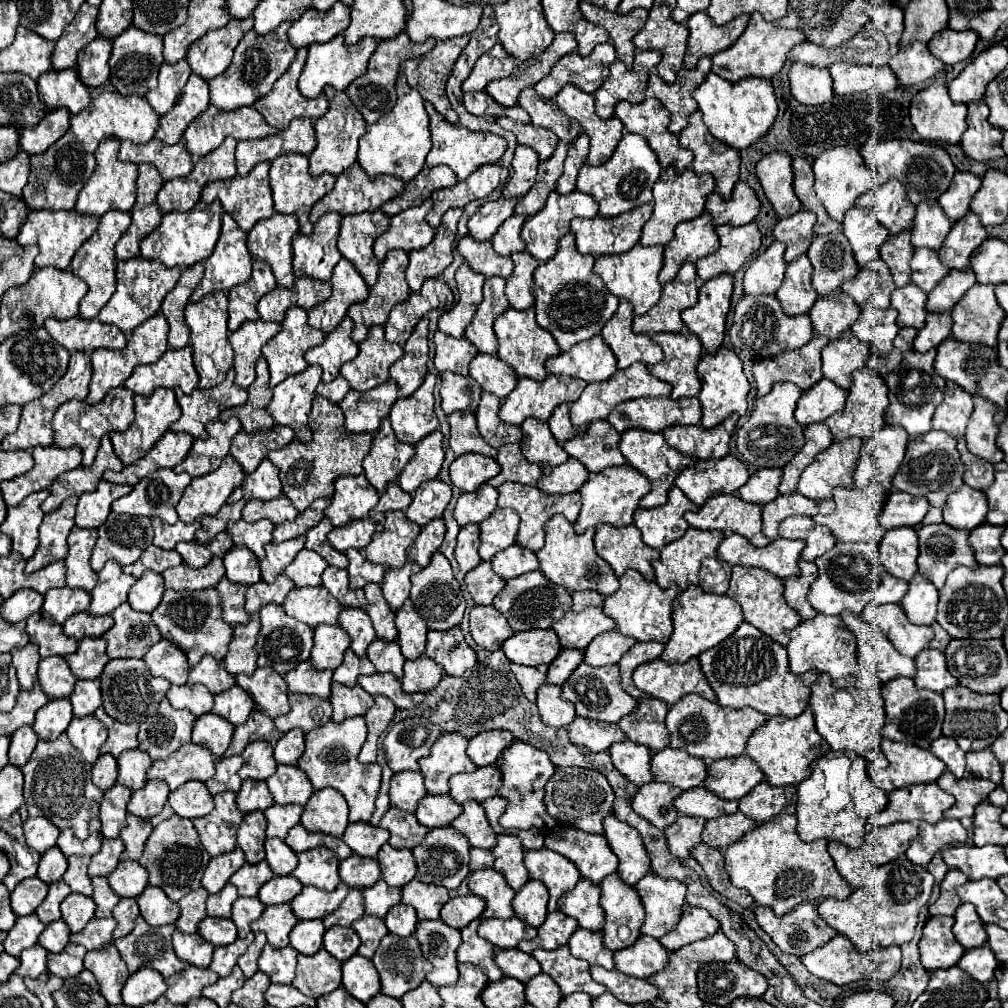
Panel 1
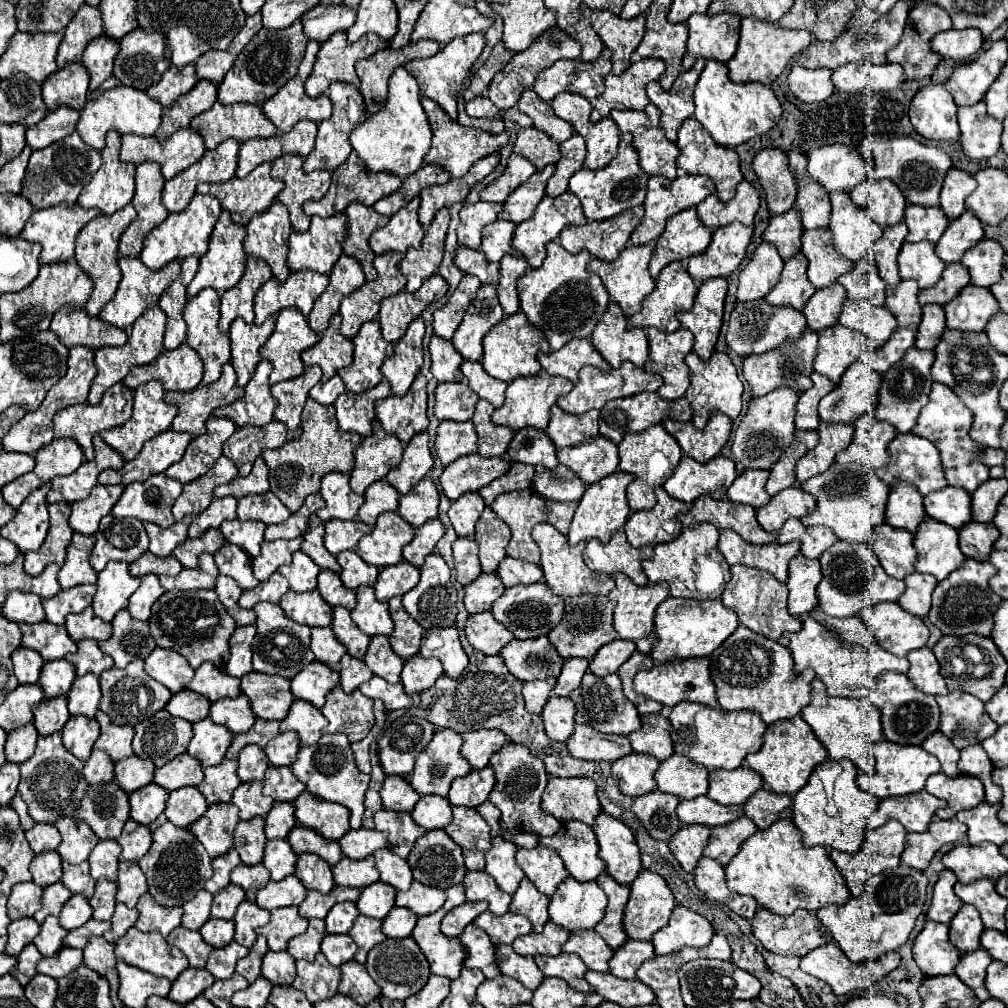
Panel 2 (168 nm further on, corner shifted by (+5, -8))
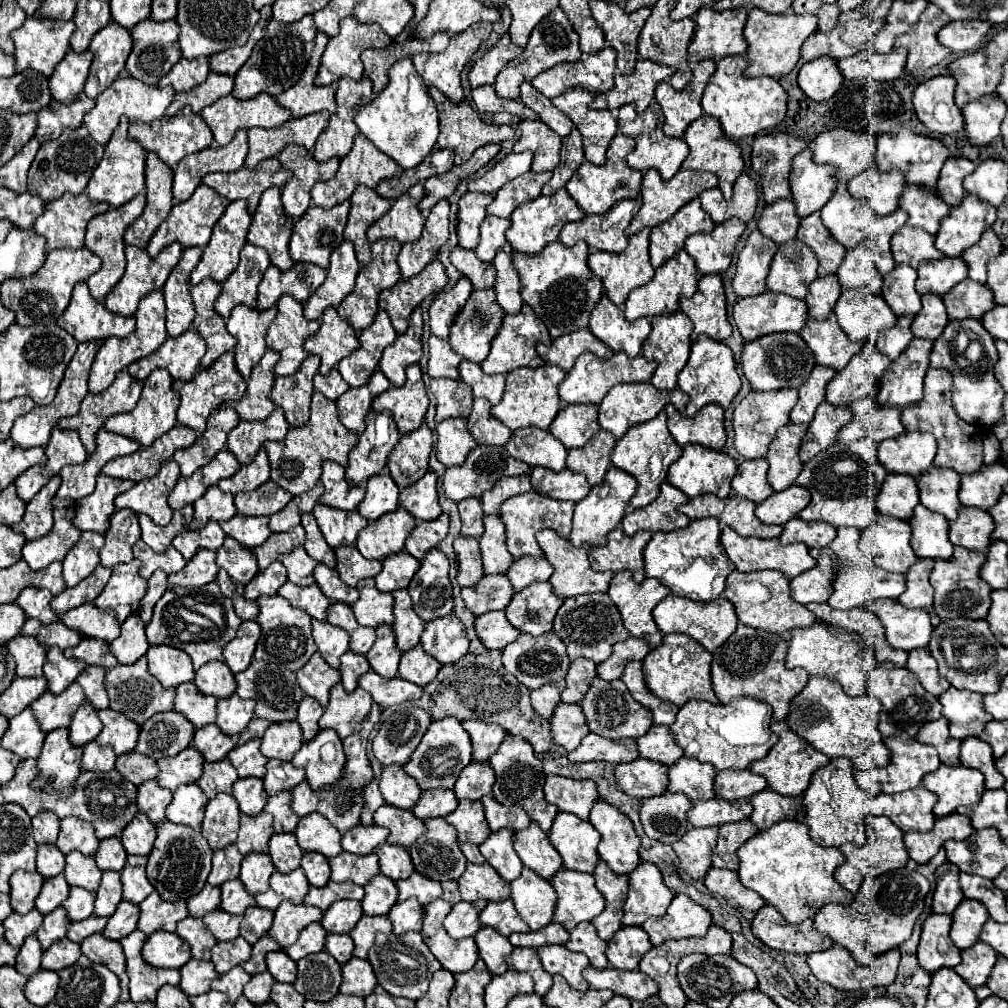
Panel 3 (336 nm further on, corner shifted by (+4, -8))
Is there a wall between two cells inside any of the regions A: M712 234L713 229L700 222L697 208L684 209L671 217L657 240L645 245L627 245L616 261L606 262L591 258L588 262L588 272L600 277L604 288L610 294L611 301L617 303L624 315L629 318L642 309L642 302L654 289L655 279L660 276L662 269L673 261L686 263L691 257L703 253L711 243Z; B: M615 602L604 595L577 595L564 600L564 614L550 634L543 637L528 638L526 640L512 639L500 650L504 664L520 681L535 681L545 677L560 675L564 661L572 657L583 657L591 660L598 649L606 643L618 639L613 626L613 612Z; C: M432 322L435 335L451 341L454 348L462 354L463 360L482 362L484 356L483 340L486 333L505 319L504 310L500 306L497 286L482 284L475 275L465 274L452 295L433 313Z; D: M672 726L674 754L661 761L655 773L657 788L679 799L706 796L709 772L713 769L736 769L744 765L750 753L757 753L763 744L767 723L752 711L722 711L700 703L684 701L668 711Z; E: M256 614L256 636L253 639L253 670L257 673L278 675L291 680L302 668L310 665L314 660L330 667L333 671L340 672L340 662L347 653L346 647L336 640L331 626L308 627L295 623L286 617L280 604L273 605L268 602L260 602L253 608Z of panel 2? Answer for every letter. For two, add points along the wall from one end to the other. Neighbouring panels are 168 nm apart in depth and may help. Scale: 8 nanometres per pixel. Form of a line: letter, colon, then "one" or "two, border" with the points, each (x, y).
A: two, border (656, 240), (654, 252), (648, 263), (649, 275), (654, 280)
B: two, border (547, 636), (547, 639), (564, 660)
C: two, border (483, 284), (470, 301), (461, 322), (451, 336), (451, 340)
D: two, border (674, 753), (683, 754), (710, 770)
E: two, border (311, 628), (309, 649), (315, 659)

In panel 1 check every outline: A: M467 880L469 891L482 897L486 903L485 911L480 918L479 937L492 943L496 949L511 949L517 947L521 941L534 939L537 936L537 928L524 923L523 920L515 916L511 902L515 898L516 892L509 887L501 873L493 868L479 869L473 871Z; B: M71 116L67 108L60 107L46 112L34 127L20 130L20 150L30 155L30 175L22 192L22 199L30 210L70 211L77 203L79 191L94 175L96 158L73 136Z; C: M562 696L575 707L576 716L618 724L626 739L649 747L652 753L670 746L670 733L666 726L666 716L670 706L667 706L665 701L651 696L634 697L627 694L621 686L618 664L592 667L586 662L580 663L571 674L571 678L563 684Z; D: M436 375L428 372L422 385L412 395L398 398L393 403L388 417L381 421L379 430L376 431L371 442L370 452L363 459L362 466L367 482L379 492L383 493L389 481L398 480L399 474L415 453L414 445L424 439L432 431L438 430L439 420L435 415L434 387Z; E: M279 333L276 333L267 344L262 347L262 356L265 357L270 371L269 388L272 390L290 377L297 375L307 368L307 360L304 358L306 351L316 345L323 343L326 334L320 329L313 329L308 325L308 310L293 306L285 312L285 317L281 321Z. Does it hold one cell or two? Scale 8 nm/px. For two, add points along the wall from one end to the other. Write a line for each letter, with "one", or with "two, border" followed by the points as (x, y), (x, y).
A: two, border (514, 916), (498, 918), (482, 918)
B: two, border (69, 130), (45, 150), (30, 156)
C: two, border (638, 697), (637, 704), (633, 710), (623, 716), (618, 723)
D: two, border (388, 417), (394, 434), (401, 441), (413, 446)
E: one

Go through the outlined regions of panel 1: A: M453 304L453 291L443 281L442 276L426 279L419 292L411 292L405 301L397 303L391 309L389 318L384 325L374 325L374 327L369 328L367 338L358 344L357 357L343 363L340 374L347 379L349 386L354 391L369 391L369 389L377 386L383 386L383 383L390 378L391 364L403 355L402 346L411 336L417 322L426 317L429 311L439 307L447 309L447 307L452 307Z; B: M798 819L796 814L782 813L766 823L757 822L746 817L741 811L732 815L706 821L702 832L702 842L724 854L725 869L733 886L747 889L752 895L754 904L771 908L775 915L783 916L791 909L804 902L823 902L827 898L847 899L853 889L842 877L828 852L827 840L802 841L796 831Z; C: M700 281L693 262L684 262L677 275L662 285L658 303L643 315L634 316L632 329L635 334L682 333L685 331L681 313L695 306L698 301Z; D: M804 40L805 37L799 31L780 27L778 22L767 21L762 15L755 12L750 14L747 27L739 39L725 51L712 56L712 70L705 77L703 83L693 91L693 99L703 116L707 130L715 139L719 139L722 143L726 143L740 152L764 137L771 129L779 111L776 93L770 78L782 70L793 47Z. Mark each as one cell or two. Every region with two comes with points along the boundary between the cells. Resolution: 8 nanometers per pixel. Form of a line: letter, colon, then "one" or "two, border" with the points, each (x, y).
A: two, border (383, 325), (384, 336), (391, 342), (396, 342), (401, 346)
B: two, border (758, 824), (740, 838), (722, 852)
C: one
D: two, border (711, 70), (731, 81), (736, 81), (746, 76), (758, 76), (769, 80)

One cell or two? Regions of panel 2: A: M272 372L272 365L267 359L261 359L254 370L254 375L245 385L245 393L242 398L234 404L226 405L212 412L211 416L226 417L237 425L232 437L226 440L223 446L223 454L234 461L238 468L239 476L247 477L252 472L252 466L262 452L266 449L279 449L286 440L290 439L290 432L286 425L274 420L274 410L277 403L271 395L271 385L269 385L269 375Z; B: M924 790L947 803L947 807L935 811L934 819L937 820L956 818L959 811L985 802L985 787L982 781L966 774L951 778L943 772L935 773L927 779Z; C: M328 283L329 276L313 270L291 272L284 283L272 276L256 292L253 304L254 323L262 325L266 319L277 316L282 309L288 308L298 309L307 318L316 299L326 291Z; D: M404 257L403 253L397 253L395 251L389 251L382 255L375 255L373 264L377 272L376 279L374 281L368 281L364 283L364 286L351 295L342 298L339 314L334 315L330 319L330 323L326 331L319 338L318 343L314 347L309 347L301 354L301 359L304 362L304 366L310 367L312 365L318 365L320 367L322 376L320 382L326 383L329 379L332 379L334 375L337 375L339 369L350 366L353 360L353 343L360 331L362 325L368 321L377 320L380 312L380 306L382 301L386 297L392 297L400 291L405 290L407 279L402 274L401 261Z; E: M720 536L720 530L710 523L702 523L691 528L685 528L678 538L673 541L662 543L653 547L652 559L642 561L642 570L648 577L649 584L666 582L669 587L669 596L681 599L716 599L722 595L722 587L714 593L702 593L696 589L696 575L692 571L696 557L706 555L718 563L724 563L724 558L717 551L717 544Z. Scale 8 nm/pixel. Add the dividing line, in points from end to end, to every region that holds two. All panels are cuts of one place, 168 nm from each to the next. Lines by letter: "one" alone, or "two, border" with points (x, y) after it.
A: two, border (273, 420), (262, 426), (247, 425), (237, 428)
B: one
C: one
D: two, border (339, 313), (341, 318), (339, 331), (351, 340)
E: one

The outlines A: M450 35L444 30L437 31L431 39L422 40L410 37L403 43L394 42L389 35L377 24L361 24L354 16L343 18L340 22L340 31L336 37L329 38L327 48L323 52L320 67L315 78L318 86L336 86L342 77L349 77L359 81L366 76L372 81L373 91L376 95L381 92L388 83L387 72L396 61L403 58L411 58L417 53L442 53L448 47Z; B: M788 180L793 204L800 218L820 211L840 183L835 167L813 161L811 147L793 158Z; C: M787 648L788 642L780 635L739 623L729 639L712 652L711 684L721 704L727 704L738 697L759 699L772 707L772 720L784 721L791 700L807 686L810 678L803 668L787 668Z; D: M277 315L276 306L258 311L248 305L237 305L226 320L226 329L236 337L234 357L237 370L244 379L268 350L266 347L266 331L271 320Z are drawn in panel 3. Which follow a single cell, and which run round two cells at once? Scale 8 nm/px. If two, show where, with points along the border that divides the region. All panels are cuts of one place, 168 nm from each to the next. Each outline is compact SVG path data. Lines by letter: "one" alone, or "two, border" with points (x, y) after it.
A: two, border (392, 40), (387, 46), (382, 48), (368, 47), (360, 55), (364, 75)
B: one
C: one
D: one

